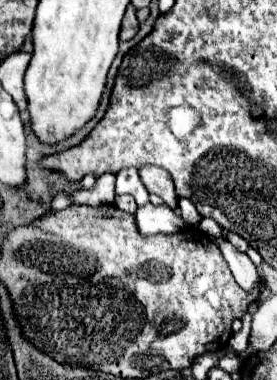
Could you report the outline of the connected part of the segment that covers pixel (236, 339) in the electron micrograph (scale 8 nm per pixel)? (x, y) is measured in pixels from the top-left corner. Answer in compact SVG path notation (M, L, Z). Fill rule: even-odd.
M245 314L243 318L241 318L242 329L234 333L229 340L229 346L235 351L236 354L240 354L247 348L249 334L251 330L251 314Z

